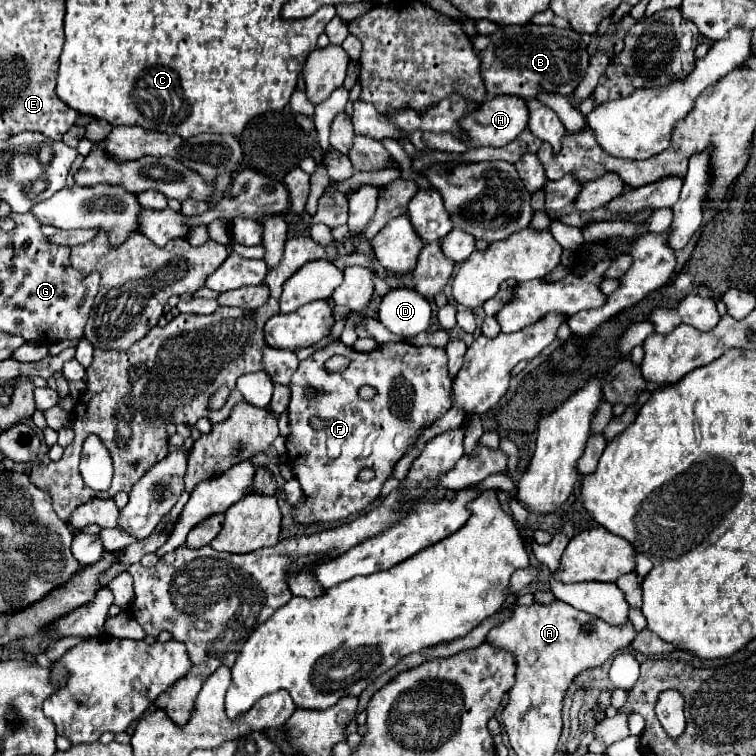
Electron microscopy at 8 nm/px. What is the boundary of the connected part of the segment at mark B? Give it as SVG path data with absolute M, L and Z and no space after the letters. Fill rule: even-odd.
M528 23L528 25L500 27L492 35L474 35L470 37L470 41L476 55L480 57L480 75L490 95L518 95L518 97L524 97L526 101L536 97L536 91L542 91L542 89L560 93L560 95L572 95L578 83L582 81L590 61L588 47L582 43L580 35L572 29L558 29L554 25Z

